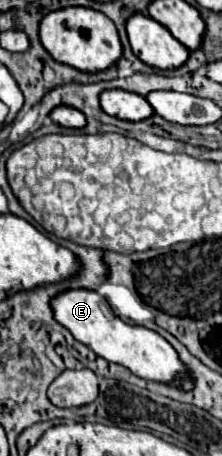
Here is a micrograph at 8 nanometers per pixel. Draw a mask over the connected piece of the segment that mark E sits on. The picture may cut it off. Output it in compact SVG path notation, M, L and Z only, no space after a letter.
M85 288L63 290L51 300L51 310L53 310L53 318L61 326L65 326L75 336L75 340L89 346L97 356L105 358L107 362L121 364L145 380L171 384L173 376L175 376L175 378L179 378L179 384L185 390L193 388L193 382L191 382L185 366L181 366L173 346L165 338L161 338L157 332L153 332L145 326L125 324L121 318L117 318L111 312L105 298L101 294L97 294L95 290L85 290Z

